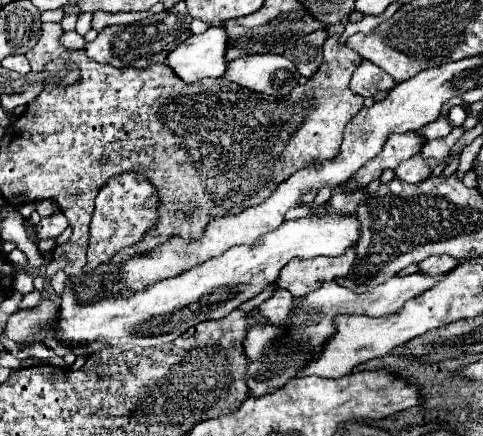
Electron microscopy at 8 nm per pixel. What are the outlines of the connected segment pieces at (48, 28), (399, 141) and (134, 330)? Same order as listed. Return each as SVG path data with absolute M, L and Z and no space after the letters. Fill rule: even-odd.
M44 23L40 41L26 55L32 71L42 71L50 61L60 58L66 60L66 55L70 55L70 51L60 45L62 33L64 31L62 31L60 23Z
M414 131L400 133L400 135L390 135L386 139L386 145L382 147L382 153L378 153L378 157L368 161L360 169L358 175L350 177L350 181L346 181L346 185L342 189L358 189L358 185L362 185L362 189L366 189L368 183L378 179L384 169L394 169L398 163L402 163L402 161L410 159L414 153L418 153L420 145L424 141L426 139L416 135Z
M308 215L294 221L284 221L278 229L262 235L254 245L236 245L226 253L180 273L178 277L170 277L166 281L158 281L150 285L150 289L142 293L134 293L134 297L114 297L102 299L100 303L78 305L72 289L66 285L64 305L58 315L58 343L68 347L86 347L94 341L104 341L110 347L120 351L130 351L134 347L158 347L162 343L174 341L186 329L208 321L222 319L226 313L232 313L242 303L250 301L258 293L266 289L266 285L278 279L280 269L294 257L310 259L310 257L338 257L346 249L354 247L360 239L360 221L356 215Z

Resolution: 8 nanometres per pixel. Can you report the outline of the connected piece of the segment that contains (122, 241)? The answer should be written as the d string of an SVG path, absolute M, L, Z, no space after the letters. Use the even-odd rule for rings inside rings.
M136 171L120 173L112 177L99 191L89 225L88 265L84 273L92 273L100 265L108 263L120 249L136 245L158 221L158 193L154 185Z

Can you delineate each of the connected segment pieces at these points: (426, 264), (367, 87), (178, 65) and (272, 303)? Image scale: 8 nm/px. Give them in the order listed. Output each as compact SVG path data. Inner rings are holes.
M438 255L438 257L428 257L426 261L418 263L418 271L420 273L430 273L430 275L442 275L448 273L454 267L456 259L448 257L448 255Z
M362 59L362 63L356 67L350 81L350 89L362 97L374 97L378 91L388 91L392 87L394 79L366 59Z
M210 27L202 35L190 35L170 51L166 63L184 83L196 83L204 77L222 77L226 71L226 41L228 33L224 27Z
M282 291L282 295L272 295L268 301L264 301L258 307L258 313L266 319L270 325L280 325L280 321L286 321L290 311L294 307L294 297L288 291Z

